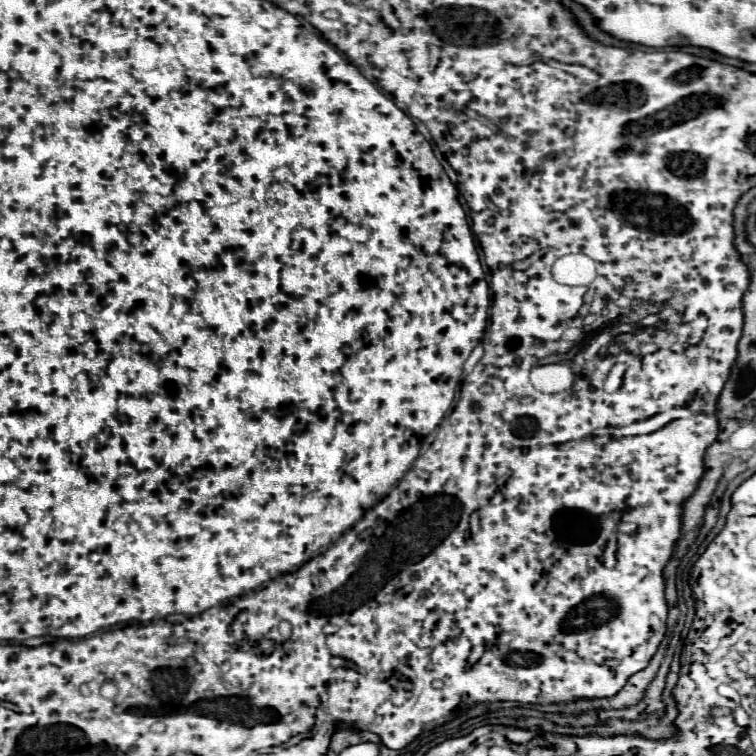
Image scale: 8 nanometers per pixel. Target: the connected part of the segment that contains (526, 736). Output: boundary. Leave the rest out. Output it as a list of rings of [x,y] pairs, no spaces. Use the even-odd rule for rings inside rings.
[[[509,729],[506,736],[514,743],[526,745],[537,736],[537,733],[523,729]]]

